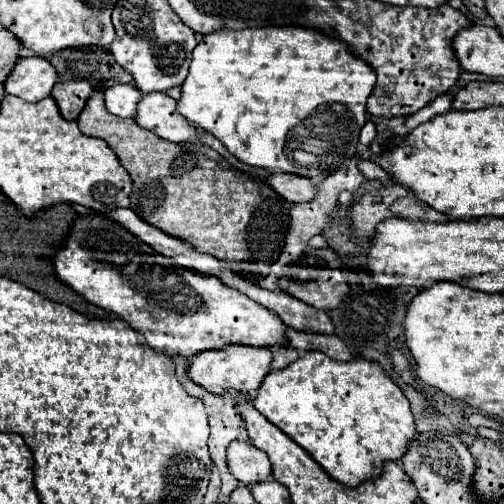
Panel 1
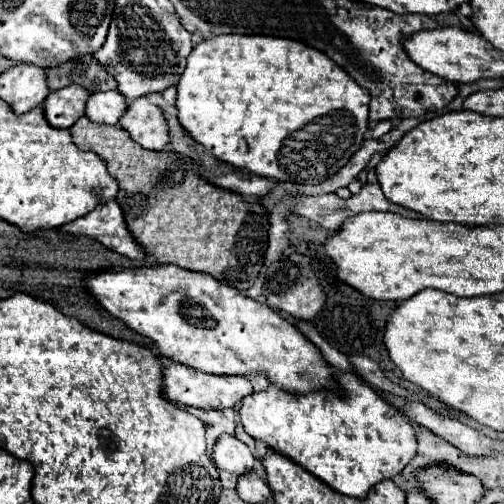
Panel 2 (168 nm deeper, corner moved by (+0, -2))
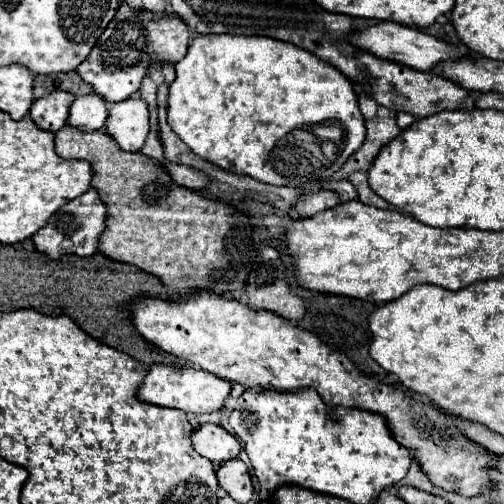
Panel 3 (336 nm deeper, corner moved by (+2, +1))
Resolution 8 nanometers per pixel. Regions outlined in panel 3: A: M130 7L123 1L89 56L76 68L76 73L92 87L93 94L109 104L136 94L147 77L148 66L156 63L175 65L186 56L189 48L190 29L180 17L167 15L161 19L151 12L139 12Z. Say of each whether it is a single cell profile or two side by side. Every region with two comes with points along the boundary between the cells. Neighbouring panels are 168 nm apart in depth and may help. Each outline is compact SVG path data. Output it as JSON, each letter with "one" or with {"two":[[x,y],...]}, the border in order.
{"A":"one"}

